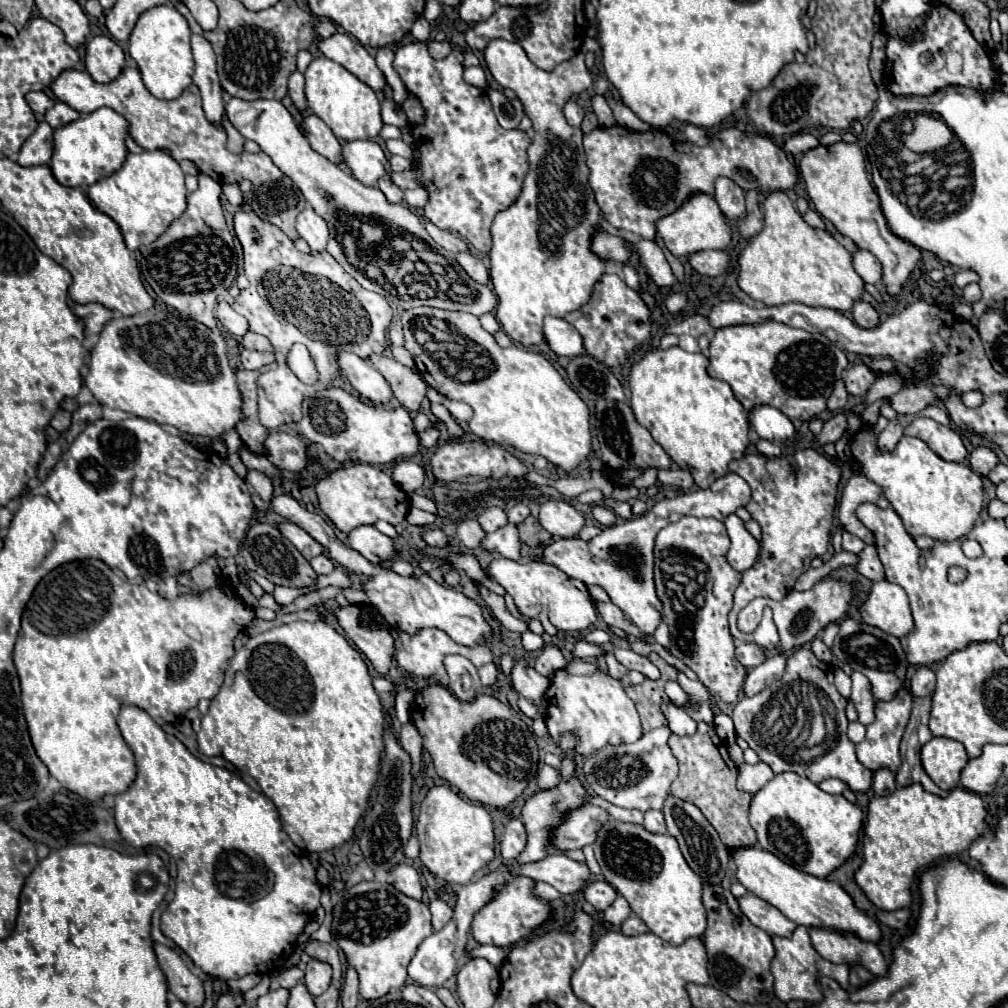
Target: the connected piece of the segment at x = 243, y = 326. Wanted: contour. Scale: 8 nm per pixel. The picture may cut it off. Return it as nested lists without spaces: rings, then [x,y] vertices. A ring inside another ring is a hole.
[[[221,301],[221,303],[217,305],[215,317],[217,317],[219,323],[225,327],[225,331],[229,331],[231,335],[235,335],[237,339],[241,339],[241,337],[249,331],[247,319],[245,319],[243,315],[239,315],[237,311],[233,311],[233,307],[231,307],[227,301]]]

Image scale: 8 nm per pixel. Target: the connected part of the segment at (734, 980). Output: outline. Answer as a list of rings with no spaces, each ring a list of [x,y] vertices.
[[[721,885],[703,887],[703,905],[707,911],[703,943],[709,955],[711,985],[725,991],[735,1001],[769,1003],[773,999],[773,975],[769,971],[769,963],[775,955],[771,937],[741,913],[737,899]]]

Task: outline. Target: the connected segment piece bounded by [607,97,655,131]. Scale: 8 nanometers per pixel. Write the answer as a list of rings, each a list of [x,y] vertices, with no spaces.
[[[607,97],[607,103],[611,105],[613,115],[615,115],[619,125],[623,125],[627,129],[633,129],[633,131],[651,131],[651,129],[655,129],[655,127],[647,125],[645,121],[639,121],[639,117],[635,117],[635,113],[631,113],[631,109],[627,109],[625,105],[615,103],[611,97]]]

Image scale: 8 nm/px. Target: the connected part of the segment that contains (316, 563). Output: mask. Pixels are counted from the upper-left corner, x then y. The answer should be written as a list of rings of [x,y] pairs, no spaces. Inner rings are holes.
[[[327,555],[313,557],[313,559],[311,559],[311,565],[313,565],[313,569],[315,569],[319,575],[327,575],[327,573],[331,573],[331,571],[335,569],[333,561],[331,561]]]

